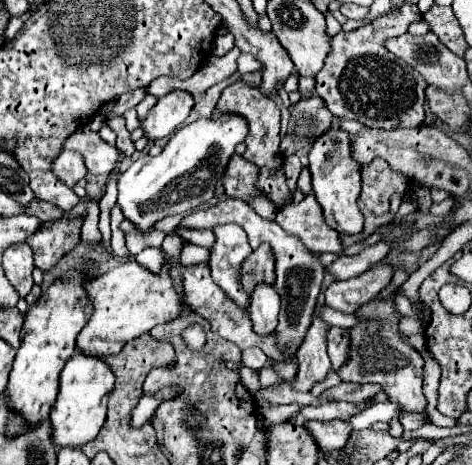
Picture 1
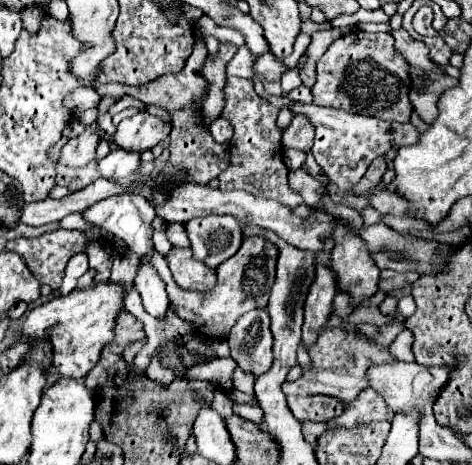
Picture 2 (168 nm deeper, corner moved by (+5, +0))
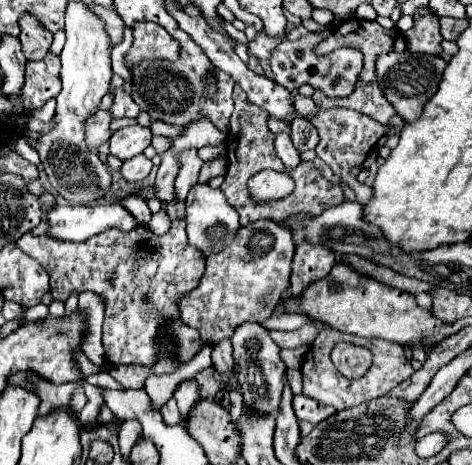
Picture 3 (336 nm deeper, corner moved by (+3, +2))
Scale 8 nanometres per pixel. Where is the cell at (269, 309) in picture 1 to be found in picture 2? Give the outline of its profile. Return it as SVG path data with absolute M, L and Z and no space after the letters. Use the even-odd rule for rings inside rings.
M264 309L244 313L232 327L228 345L230 357L236 365L258 379L264 371L268 371L268 367L272 367L272 333L268 313Z

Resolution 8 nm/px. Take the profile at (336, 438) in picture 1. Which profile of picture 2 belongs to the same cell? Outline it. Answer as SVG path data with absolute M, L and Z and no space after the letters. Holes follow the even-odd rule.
M372 387L364 389L356 401L344 409L344 413L332 421L328 421L330 427L354 427L354 425L366 425L370 421L392 421L394 411L384 403L384 397L378 395Z

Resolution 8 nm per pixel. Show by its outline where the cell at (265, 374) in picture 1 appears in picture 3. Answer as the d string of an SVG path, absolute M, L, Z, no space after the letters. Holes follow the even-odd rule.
M322 329L316 335L310 351L306 353L306 359L304 359L304 365L302 365L300 371L302 371L302 381L304 381L302 393L306 397L312 397L312 399L324 403L324 405L332 405L336 411L344 411L344 409L356 407L360 403L378 399L378 397L386 395L394 385L402 383L404 379L408 379L414 373L412 365L406 361L402 345L398 345L394 341L378 339L378 337L366 339L366 337L358 337L358 335L350 335L350 333L340 333L340 331L332 331L332 329ZM338 341L356 341L356 345L368 345L368 349L372 351L372 355L374 355L372 367L364 373L362 379L346 379L346 377L342 377L342 373L330 361L330 351L332 351L332 347Z

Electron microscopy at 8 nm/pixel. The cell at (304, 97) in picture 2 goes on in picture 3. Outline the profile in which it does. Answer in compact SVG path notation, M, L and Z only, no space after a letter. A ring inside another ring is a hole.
M299 93L295 96L295 107L298 113L308 120L310 120L312 115L315 115L316 111L318 111L317 106L311 98L300 95Z

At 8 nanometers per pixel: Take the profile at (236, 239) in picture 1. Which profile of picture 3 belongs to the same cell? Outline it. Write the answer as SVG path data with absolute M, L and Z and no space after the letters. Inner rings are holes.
M194 185L188 193L186 203L186 231L190 245L198 247L206 257L212 253L218 253L220 249L230 245L230 239L236 237L240 229L240 217L238 211L226 201L224 193L220 189L212 189L206 185Z

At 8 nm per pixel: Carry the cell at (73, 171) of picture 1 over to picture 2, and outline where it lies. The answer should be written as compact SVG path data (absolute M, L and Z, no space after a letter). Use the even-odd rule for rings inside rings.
M98 123L88 125L82 135L70 139L62 147L62 155L60 155L58 163L68 165L68 167L84 167L84 165L88 165L92 159L96 159L96 147L98 147L100 139L102 137L98 133Z

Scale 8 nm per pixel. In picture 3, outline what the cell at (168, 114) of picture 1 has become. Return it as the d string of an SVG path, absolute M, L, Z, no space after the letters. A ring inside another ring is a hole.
M128 125L112 133L110 137L110 153L118 159L130 159L140 155L152 141L152 131L142 125Z

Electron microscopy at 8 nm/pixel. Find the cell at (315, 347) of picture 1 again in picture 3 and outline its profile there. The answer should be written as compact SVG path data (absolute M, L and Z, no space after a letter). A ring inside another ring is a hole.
M300 239L296 243L296 255L294 255L294 265L292 265L290 295L302 297L308 285L324 279L330 273L334 259L336 255L330 253L330 249L322 245L310 245L308 241Z

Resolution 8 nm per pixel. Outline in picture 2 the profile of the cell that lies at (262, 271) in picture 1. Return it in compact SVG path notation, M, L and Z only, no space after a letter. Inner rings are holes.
M244 237L240 251L236 251L236 255L232 255L232 259L226 259L216 269L218 283L208 293L176 291L176 283L172 279L168 263L166 263L164 255L160 255L156 251L152 251L152 255L146 255L144 261L150 259L150 265L156 269L160 279L166 283L170 305L182 321L192 323L194 331L206 339L226 339L228 331L232 329L232 325L238 321L240 315L244 315L246 311L252 311L252 309L266 309L270 289L272 289L272 283L276 277L276 255L278 255L278 251L276 251L276 245L272 245L272 241L262 239L262 237Z

